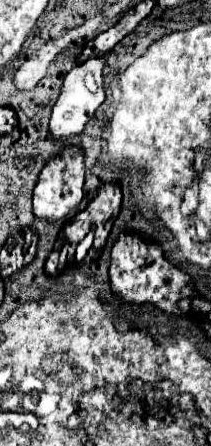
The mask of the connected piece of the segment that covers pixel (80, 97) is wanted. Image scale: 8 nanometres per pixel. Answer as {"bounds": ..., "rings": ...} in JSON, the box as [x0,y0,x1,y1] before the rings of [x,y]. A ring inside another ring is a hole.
{"bounds":[49,60,105,142],"rings":[[[87,60],[79,66],[75,66],[63,80],[63,88],[61,94],[53,106],[51,112],[51,122],[49,122],[49,132],[53,142],[65,142],[67,138],[79,136],[87,122],[93,118],[95,110],[101,106],[101,102],[105,100],[105,92],[101,86],[101,68],[103,68],[103,60]]]}

